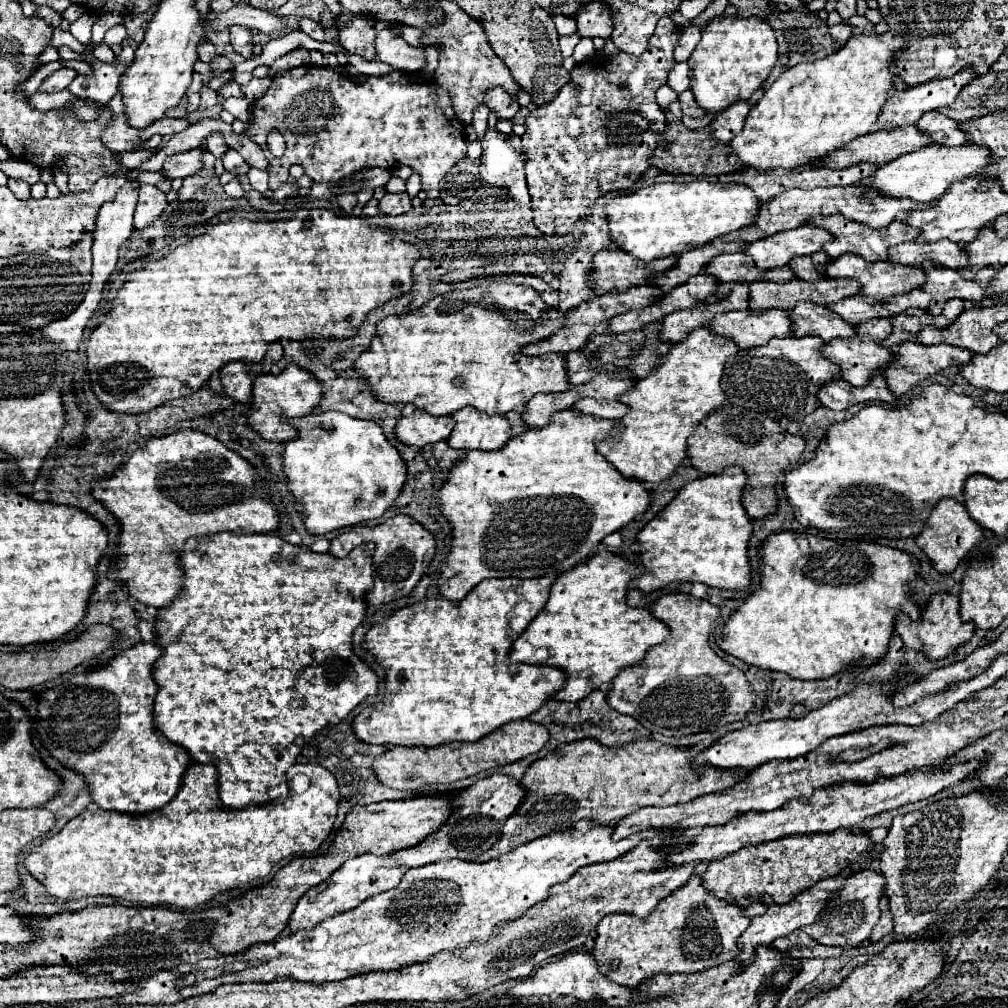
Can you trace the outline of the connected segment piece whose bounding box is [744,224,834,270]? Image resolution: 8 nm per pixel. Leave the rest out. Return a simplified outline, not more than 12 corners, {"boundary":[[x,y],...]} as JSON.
{"boundary":[[810,224],[744,248],[758,270],[786,266],[834,240]]}

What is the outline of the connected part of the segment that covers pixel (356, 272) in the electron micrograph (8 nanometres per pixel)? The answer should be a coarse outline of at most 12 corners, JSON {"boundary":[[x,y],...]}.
{"boundary":[[230,218],[126,276],[90,390],[140,414],[352,338],[418,246]]}

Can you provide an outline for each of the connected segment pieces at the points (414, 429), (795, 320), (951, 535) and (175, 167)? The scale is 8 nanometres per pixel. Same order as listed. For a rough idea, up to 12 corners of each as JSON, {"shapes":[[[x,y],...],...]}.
{"shapes":[[[416,410],[396,424],[396,440],[424,448],[446,440],[452,416]],[[800,302],[788,312],[792,334],[826,342],[852,338],[854,326],[828,308]],[[944,498],[916,536],[950,574],[982,540],[962,502]],[[204,150],[168,156],[162,174],[170,180],[192,176]]]}

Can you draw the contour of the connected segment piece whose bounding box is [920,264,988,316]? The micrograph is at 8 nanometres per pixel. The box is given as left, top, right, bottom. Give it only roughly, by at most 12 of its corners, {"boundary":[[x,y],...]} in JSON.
{"boundary":[[920,264],[926,312],[938,316],[950,298],[980,302],[988,282],[970,282],[958,270]]}

